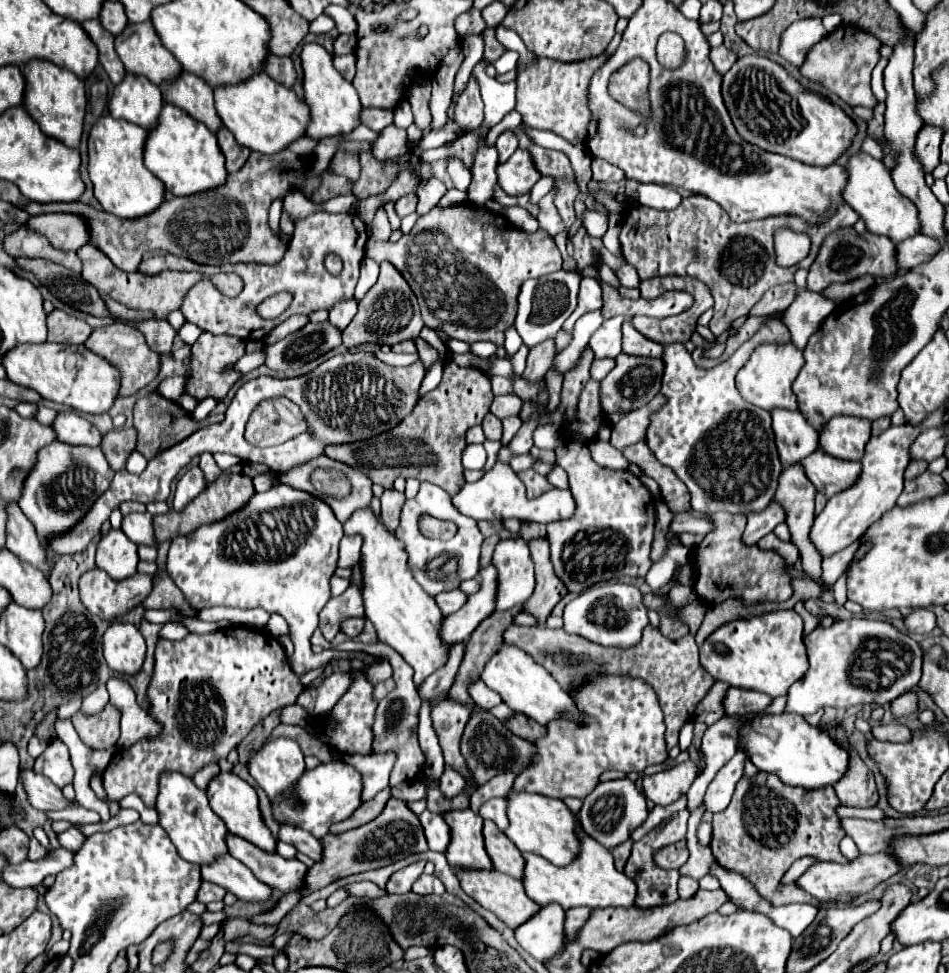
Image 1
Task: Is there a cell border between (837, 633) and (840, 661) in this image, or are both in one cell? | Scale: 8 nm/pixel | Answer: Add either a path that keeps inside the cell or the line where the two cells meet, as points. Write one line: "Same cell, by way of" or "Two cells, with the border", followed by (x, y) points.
Same cell, by way of (831, 650)

